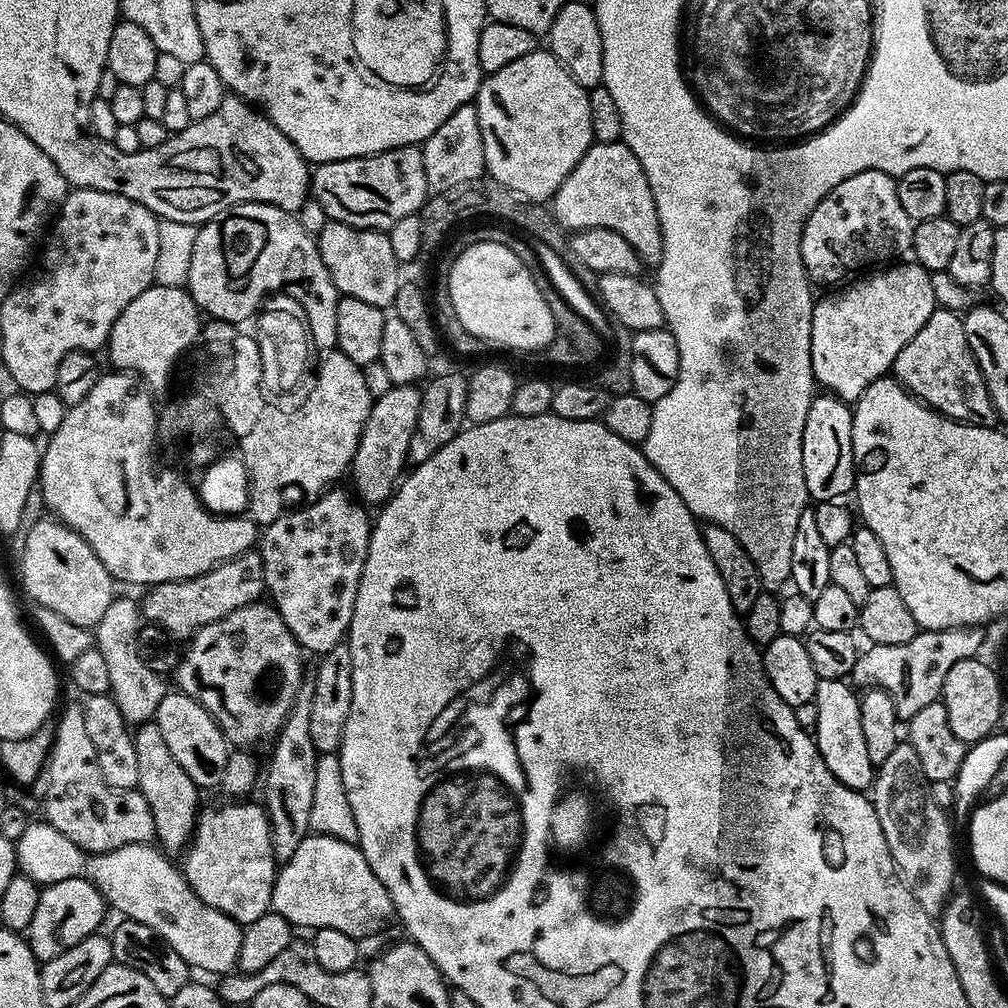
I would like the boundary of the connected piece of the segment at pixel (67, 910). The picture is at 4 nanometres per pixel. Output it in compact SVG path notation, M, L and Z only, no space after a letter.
M66 878L66 882L41 887L38 906L34 906L34 916L30 918L26 933L30 950L41 962L54 958L61 950L70 950L70 946L76 946L82 938L95 936L101 931L104 912L104 896L88 880Z

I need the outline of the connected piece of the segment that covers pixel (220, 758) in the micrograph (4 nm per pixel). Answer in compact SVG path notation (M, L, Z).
M172 690L162 698L162 702L158 702L154 722L170 754L174 754L178 766L190 774L196 787L201 790L215 789L219 785L222 770L226 770L230 751L230 745L224 739L224 731L216 725L215 718L194 698L179 690Z

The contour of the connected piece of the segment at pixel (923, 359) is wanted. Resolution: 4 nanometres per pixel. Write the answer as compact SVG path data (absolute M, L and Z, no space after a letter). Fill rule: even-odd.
M937 307L936 312L930 314L926 326L922 326L906 346L902 346L902 354L898 354L892 363L891 375L909 394L952 420L983 428L997 427L994 402L970 350L970 342L966 342L964 321L957 313Z

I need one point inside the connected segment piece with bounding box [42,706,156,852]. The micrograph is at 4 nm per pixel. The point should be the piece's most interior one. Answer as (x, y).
(97, 817)

